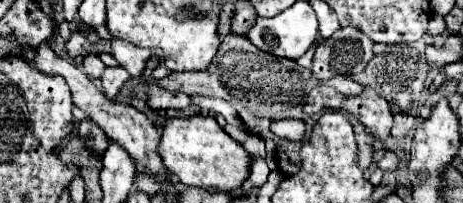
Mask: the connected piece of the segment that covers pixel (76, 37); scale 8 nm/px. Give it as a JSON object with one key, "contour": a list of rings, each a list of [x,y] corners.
{"contour":[[[73,33],[71,39],[65,43],[69,57],[85,57],[85,55],[101,55],[101,53],[111,53],[111,43],[109,41],[89,41],[83,33]]]}

